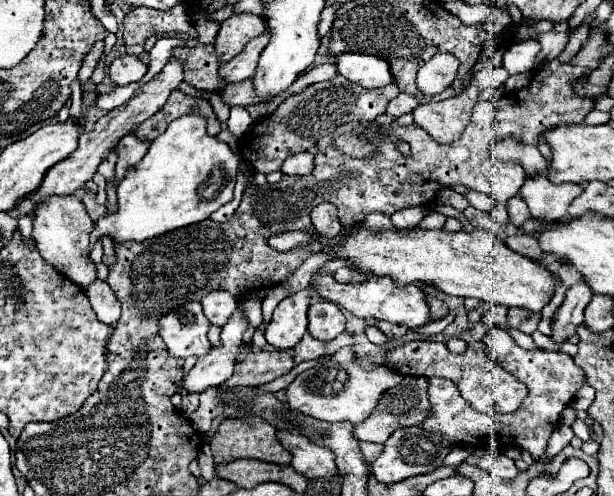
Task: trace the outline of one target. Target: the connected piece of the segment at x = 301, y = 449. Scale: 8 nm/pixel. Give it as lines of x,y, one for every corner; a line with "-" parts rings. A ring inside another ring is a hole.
297,431
293,433
277,433
281,443
289,449
289,453
293,455
291,467
305,475
307,479
333,479
337,473
335,469
335,457
331,451
311,445
309,439
305,435
299,435

